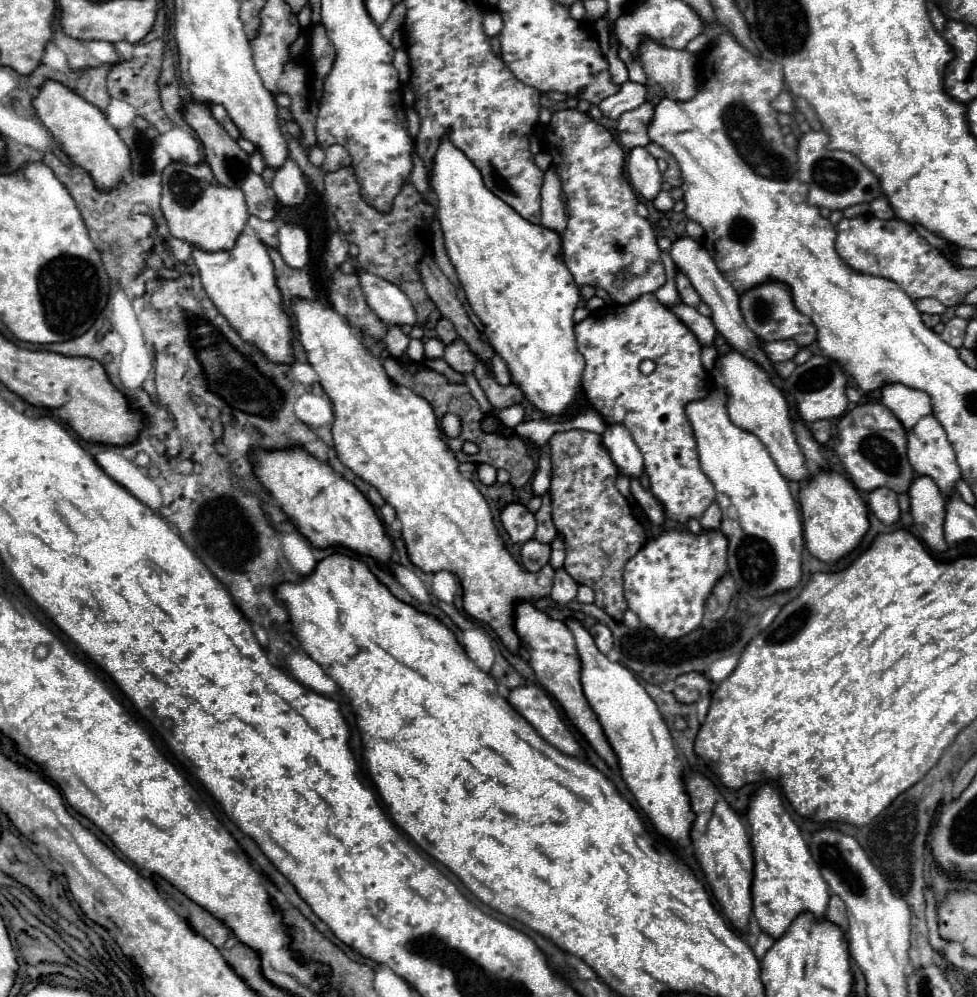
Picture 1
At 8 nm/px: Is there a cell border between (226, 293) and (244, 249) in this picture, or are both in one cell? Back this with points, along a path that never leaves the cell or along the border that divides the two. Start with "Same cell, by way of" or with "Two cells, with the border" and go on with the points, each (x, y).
Same cell, by way of (236, 272)

